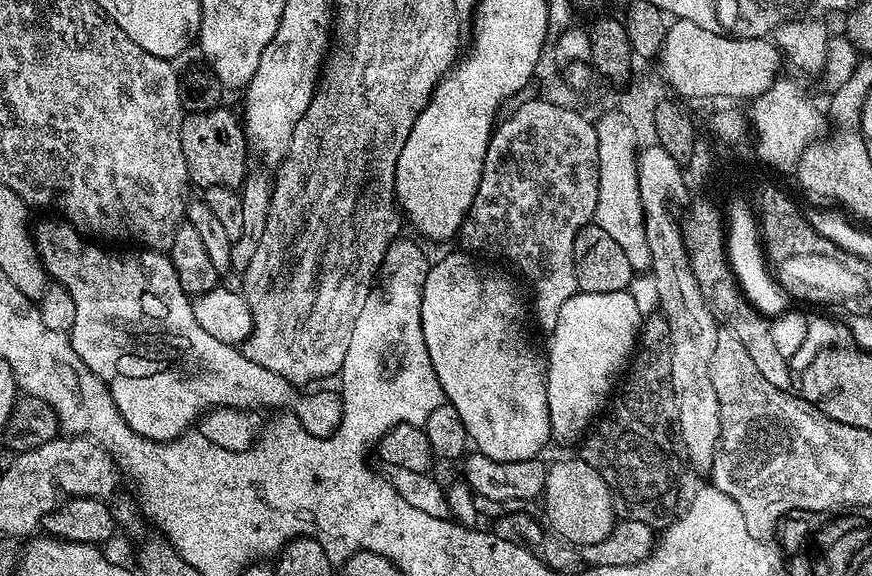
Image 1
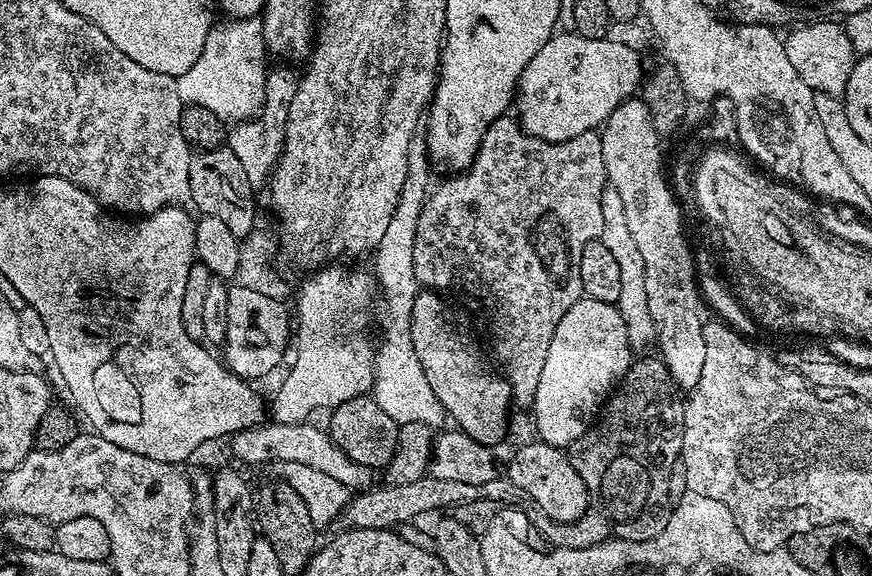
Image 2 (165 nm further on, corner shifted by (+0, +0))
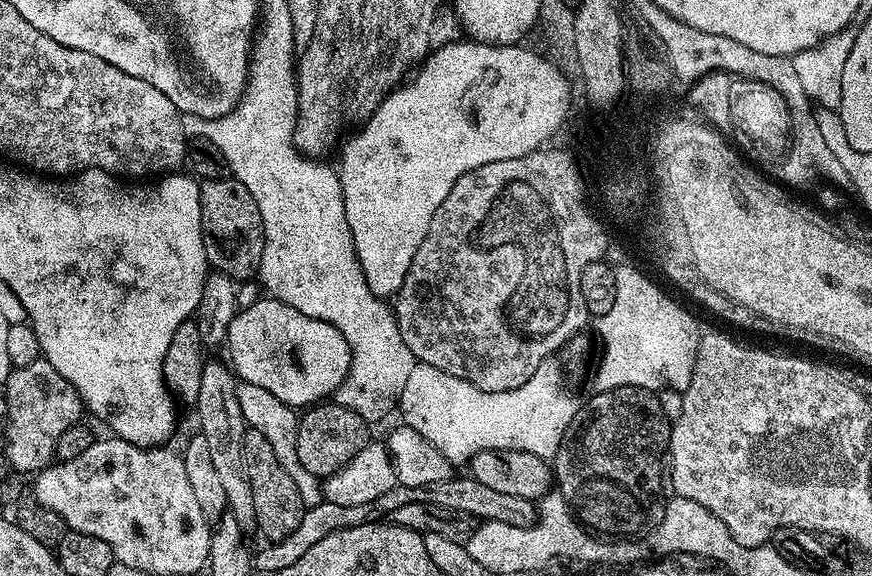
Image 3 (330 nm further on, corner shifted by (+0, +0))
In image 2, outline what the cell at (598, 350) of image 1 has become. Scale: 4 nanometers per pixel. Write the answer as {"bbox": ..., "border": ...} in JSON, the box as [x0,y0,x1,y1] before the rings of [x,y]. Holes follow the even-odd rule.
{"bbox":[530,298,634,449],"border":[[[582,298],[558,322],[554,339],[550,342],[550,354],[546,354],[546,366],[542,366],[542,378],[538,382],[538,394],[530,409],[536,415],[536,432],[543,443],[555,448],[567,449],[582,434],[586,434],[594,421],[601,415],[606,401],[628,373],[628,366],[634,359],[633,345],[628,338],[628,327],[619,307],[606,302]]]}

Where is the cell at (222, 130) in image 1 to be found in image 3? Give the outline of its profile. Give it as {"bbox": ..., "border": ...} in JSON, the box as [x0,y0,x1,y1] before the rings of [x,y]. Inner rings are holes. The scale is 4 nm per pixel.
{"bbox":[200,178,264,282],"border":[[[235,178],[204,180],[200,185],[202,230],[209,265],[226,274],[231,280],[248,282],[259,273],[260,259],[264,253],[264,227],[258,202],[250,198],[250,190]]]}

